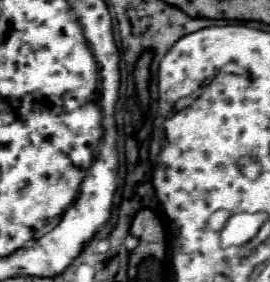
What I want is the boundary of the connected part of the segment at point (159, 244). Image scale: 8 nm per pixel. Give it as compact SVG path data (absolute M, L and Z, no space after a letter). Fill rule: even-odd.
M148 208L140 210L134 220L130 234L138 238L138 246L132 250L130 258L166 258L166 238L160 220Z

